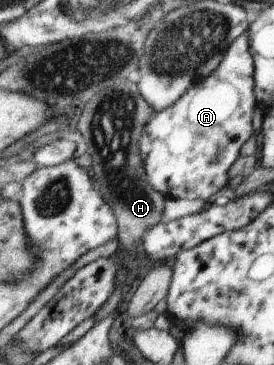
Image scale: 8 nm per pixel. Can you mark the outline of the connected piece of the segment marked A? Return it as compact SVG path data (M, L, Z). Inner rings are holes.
M244 33L229 47L221 65L208 78L192 86L174 105L154 113L139 138L146 179L154 189L166 198L205 199L209 203L226 190L228 169L240 157L244 143L255 135L252 127L258 107L255 71L256 63L249 35Z

